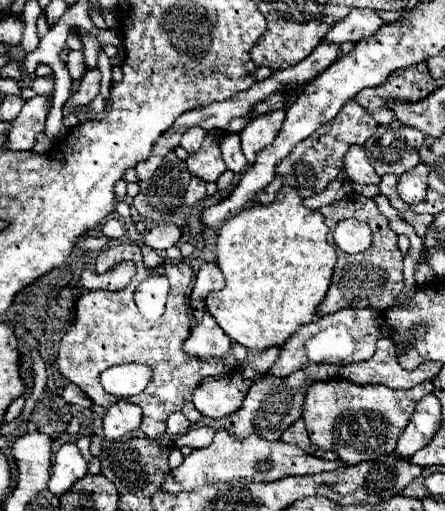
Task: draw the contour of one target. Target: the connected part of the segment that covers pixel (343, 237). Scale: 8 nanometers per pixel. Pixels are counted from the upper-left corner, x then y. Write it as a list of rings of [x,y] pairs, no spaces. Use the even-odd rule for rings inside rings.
[[[340,220],[334,230],[334,242],[340,250],[348,254],[358,254],[370,248],[372,232],[364,222],[358,220]]]

